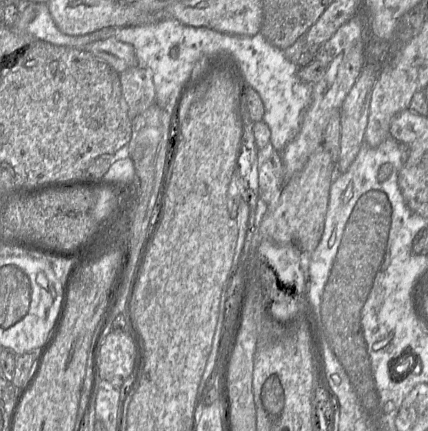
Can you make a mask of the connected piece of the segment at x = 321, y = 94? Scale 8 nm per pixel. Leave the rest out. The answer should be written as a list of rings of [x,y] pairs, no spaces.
[[[354,17],[342,25],[321,46],[314,60],[325,62],[325,74],[320,81],[313,85],[312,101],[304,113],[299,133],[281,152],[285,168],[285,183],[286,180],[289,180],[294,174],[303,169],[316,150],[323,147],[324,133],[330,118],[334,113],[340,113],[346,96],[363,69],[361,27]]]

